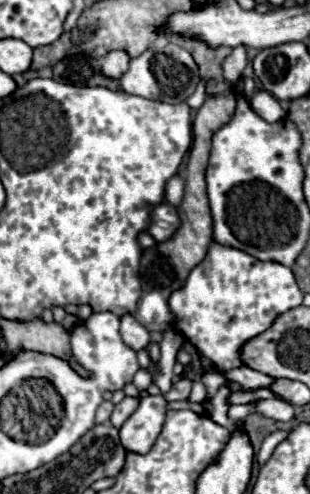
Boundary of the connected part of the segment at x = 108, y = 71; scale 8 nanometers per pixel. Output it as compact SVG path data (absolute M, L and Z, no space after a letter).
M120 49L110 51L110 53L102 59L102 73L104 73L106 77L120 79L120 75L126 71L128 63L130 63L130 57L128 57L126 51L120 51Z

